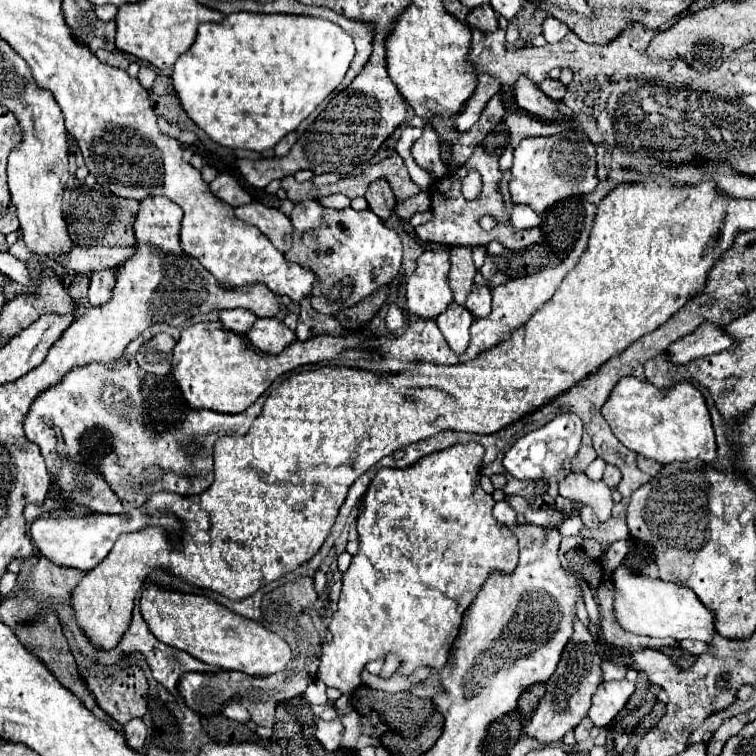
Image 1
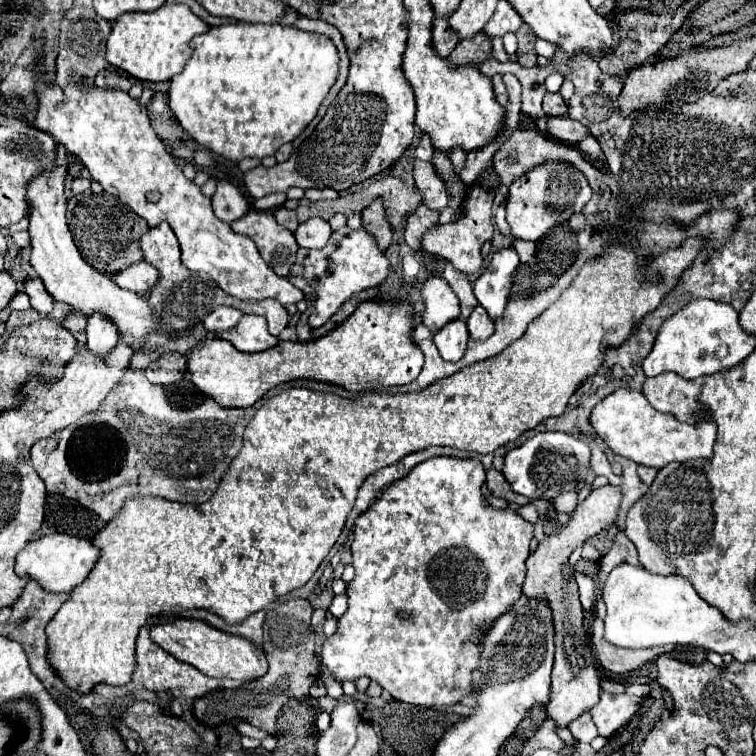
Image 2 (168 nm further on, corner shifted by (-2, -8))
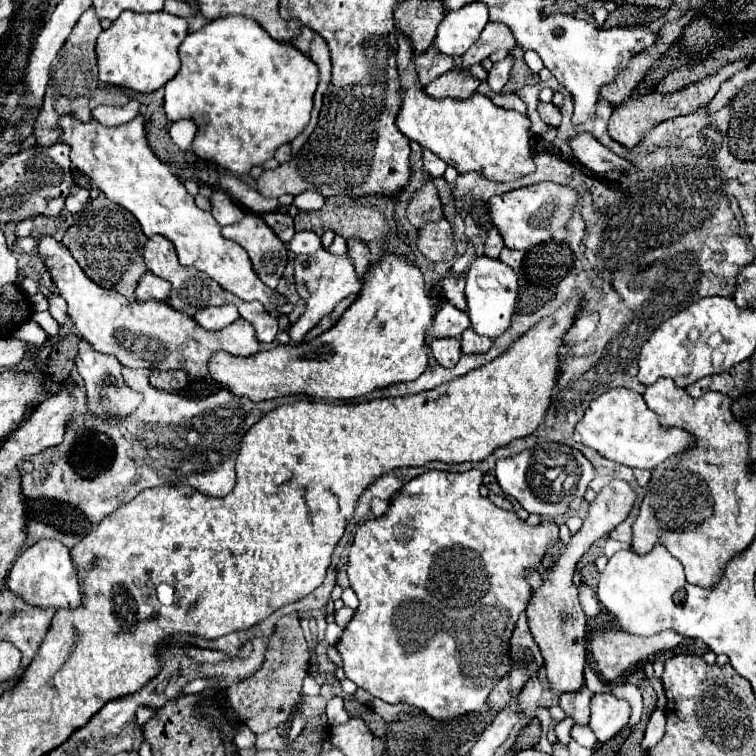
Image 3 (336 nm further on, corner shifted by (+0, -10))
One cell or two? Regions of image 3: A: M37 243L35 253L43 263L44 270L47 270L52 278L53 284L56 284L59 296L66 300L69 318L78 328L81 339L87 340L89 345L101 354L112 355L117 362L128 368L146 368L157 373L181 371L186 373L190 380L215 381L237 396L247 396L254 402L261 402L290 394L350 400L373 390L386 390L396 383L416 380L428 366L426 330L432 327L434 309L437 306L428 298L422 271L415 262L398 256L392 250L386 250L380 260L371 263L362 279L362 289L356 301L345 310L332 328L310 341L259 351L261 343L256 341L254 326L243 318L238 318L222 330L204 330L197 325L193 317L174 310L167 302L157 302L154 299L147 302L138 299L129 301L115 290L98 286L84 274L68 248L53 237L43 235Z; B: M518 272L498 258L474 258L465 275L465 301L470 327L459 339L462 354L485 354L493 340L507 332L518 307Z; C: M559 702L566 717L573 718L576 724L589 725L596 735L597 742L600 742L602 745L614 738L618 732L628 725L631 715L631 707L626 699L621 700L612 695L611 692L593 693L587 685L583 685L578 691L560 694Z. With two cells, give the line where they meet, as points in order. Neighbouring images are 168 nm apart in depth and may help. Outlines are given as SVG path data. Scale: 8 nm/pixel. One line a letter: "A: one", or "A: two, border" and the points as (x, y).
A: two, border (259, 351), (245, 356), (226, 352), (214, 353), (209, 358), (207, 366), (210, 379)
B: two, border (470, 327), (477, 333), (487, 336), (492, 340)
C: two, border (594, 693), (588, 705), (590, 711), (589, 724)

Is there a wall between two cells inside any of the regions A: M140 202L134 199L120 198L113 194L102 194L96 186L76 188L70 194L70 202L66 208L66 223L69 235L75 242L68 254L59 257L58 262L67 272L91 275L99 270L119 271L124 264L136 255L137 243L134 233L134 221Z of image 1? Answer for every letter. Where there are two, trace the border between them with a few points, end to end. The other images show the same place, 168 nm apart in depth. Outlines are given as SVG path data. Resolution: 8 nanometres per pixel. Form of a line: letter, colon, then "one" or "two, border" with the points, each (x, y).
A: two, border (76, 244), (85, 244), (87, 246), (95, 244), (107, 246), (125, 245), (134, 247)

